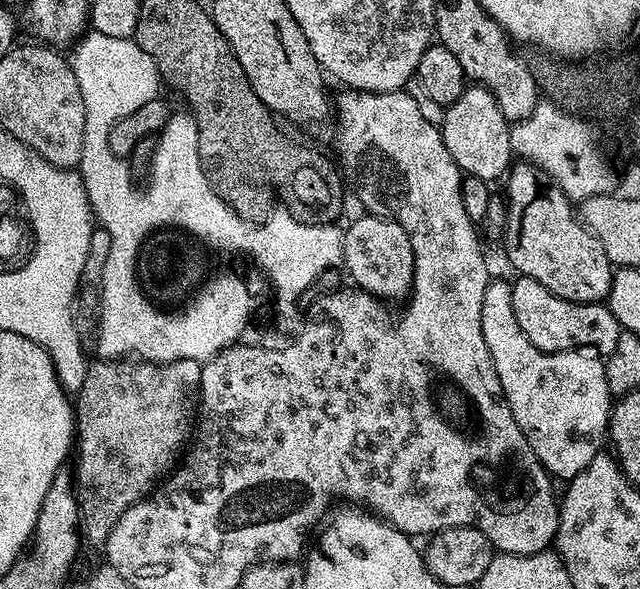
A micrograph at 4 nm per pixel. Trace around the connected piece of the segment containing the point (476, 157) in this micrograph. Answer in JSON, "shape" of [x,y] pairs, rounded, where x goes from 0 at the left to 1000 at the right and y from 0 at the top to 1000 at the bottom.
{"shape":[[[731,144],[730,151],[720,156],[720,163],[714,163],[709,177],[694,185],[689,219],[695,251],[702,251],[702,265],[708,265],[725,297],[773,312],[780,301],[781,307],[797,290],[802,280],[798,214],[784,195],[770,156],[756,144]]]}

